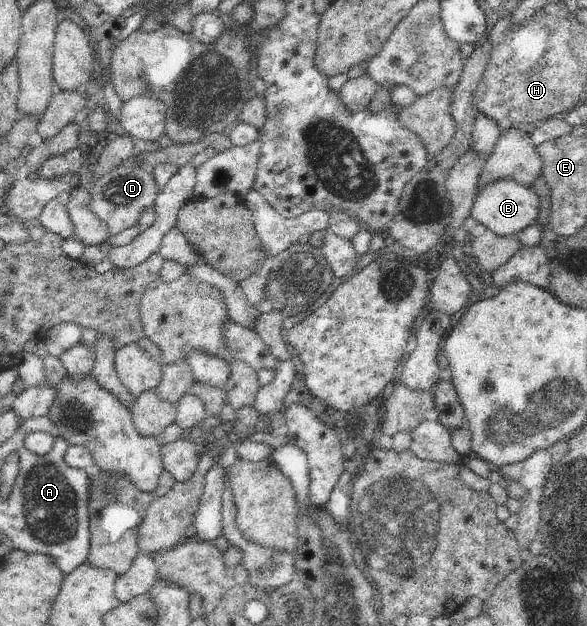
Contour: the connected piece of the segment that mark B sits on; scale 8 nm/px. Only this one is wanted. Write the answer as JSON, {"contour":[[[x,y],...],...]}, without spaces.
{"contour":[[[500,179],[480,189],[479,195],[473,202],[470,215],[496,236],[507,237],[516,235],[536,223],[539,215],[538,204],[539,193],[532,188],[525,188],[512,179]]]}

